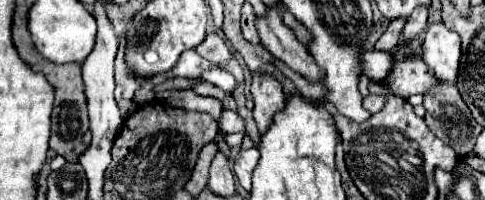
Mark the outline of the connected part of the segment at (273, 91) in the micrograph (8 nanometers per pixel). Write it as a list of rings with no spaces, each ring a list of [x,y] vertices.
[[[268,74],[254,76],[252,82],[252,100],[254,100],[254,120],[258,124],[260,136],[270,128],[274,122],[274,116],[284,110],[284,94],[280,84],[270,78]]]

